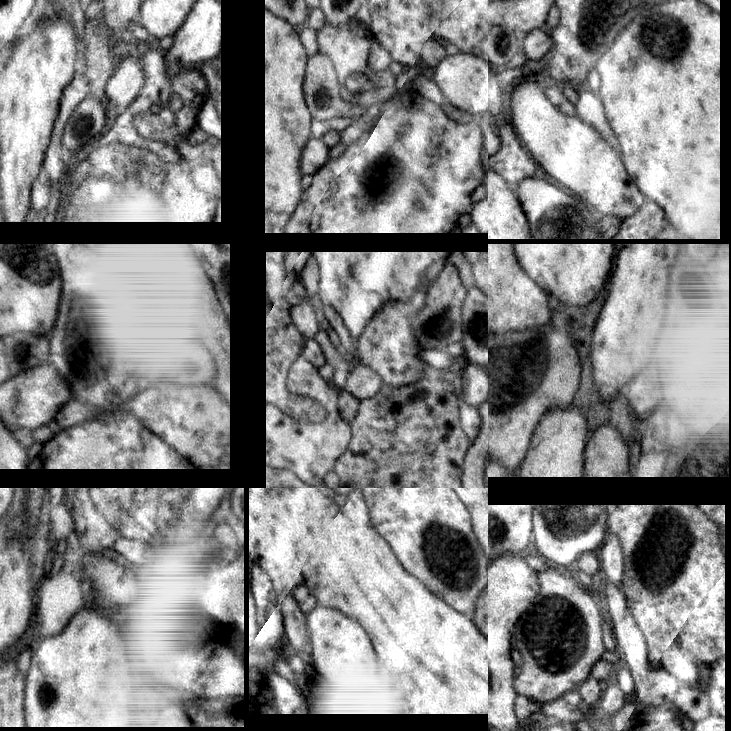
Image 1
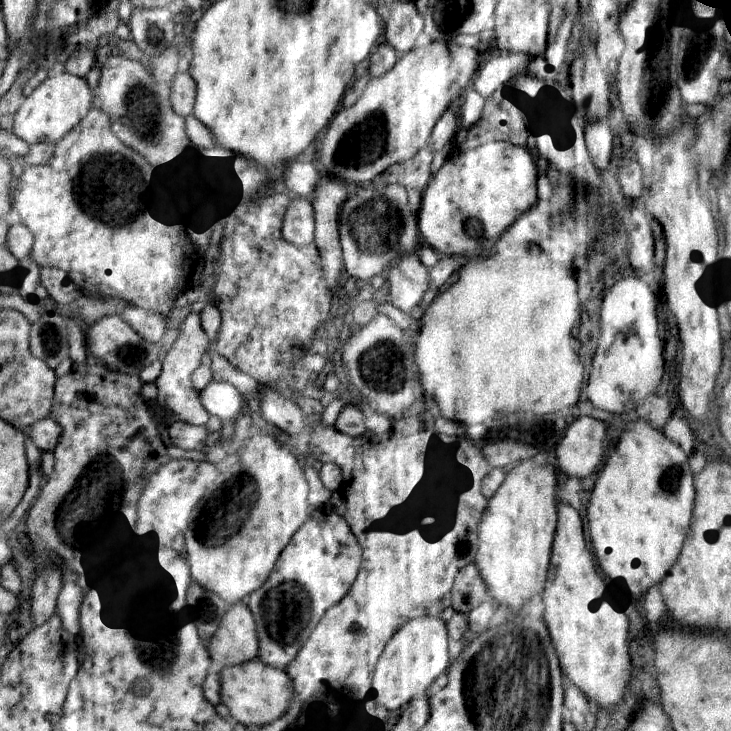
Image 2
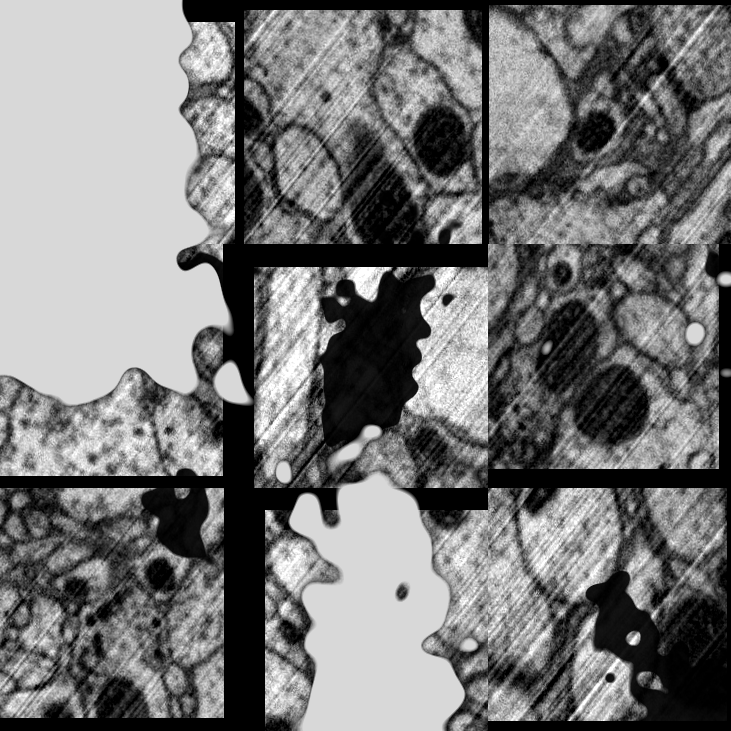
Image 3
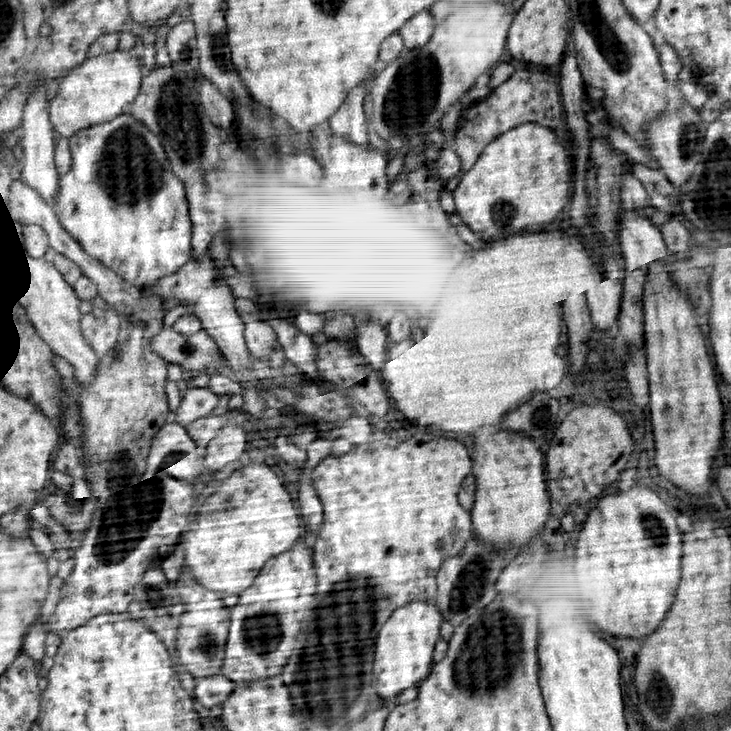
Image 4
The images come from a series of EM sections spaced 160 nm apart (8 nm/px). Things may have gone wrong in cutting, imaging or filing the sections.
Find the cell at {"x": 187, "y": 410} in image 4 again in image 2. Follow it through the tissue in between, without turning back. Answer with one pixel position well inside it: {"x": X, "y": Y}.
{"x": 175, "y": 395}

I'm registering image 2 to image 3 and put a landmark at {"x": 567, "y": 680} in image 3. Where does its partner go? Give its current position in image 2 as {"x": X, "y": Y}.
{"x": 646, "y": 691}

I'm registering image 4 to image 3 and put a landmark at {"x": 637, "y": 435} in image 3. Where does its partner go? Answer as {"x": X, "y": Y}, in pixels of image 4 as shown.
{"x": 103, "y": 203}

